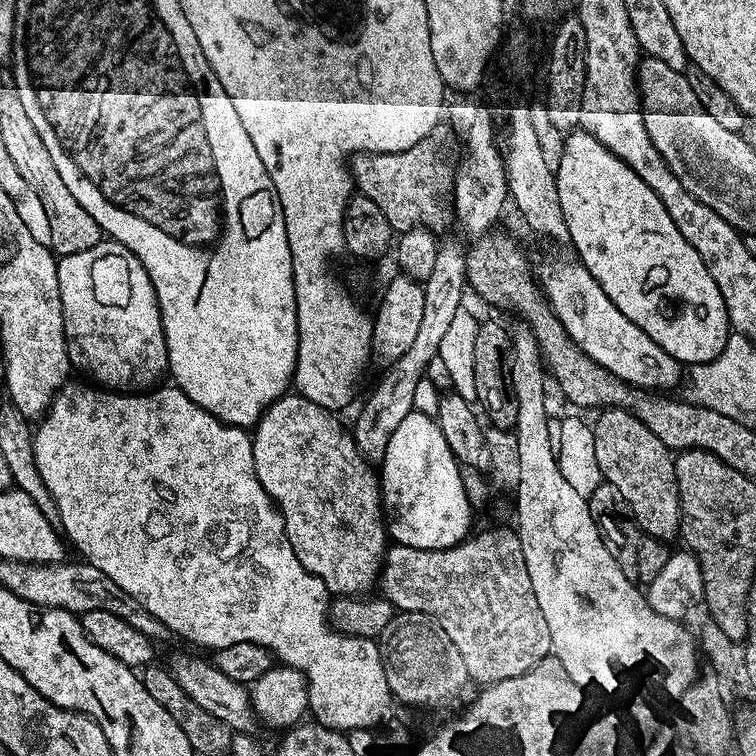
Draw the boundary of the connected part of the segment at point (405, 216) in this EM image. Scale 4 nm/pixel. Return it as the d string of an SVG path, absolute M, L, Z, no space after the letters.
M437 128L405 152L358 152L351 157L350 171L355 187L370 198L370 202L375 202L382 214L386 214L386 222L390 222L393 233L423 226L440 234L448 223L453 223L454 164L452 168L444 153L444 143L448 140L446 128Z

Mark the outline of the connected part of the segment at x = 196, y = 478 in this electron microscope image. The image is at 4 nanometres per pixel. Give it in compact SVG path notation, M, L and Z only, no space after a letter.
M65 384L52 399L48 411L35 425L32 437L34 462L38 466L38 474L42 474L42 482L46 482L46 490L50 490L54 498L60 515L58 524L67 543L71 547L73 544L87 563L102 570L106 577L116 582L126 594L136 598L150 614L164 622L173 637L181 636L184 640L201 644L204 648L212 648L211 650L234 646L234 642L254 642L258 646L269 648L281 665L297 668L308 679L308 712L315 723L343 734L359 728L375 729L376 723L387 714L388 700L390 701L386 672L377 641L347 636L335 631L329 624L328 588L322 582L322 578L310 574L310 570L306 570L306 566L298 562L298 554L294 554L284 532L284 519L280 517L280 510L256 477L251 435L245 429L223 424L218 418L214 418L214 414L202 410L198 402L192 402L183 390L175 386L157 387L155 390L141 391L139 394L125 394L120 390L88 384Z

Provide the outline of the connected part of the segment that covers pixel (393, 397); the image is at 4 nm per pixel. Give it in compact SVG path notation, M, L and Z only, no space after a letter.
M443 243L434 260L434 267L430 270L430 277L423 281L425 309L422 310L422 319L417 335L409 350L399 356L390 365L390 370L384 378L375 386L368 400L361 408L352 433L355 445L365 461L376 466L383 463L386 448L398 425L406 418L406 415L415 409L418 386L423 383L426 368L433 356L439 354L443 335L456 313L463 307L464 292L467 289L467 276L465 266L467 264L467 253L464 246L458 244Z

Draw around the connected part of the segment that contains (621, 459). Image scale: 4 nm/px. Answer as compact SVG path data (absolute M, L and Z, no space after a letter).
M605 408L599 413L601 416L594 420L592 433L594 434L594 455L598 457L600 475L607 483L616 487L626 498L632 519L636 521L644 536L652 536L656 540L672 542L677 539L680 530L680 499L678 498L678 482L676 481L676 461L673 453L635 414L627 412L625 408Z

